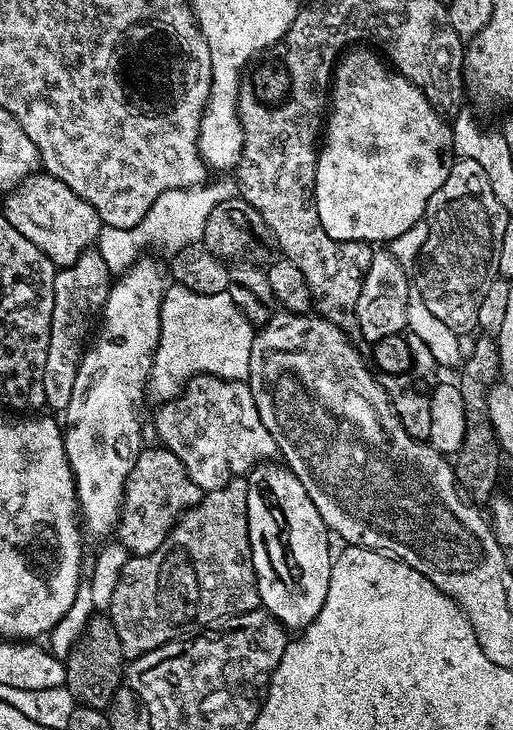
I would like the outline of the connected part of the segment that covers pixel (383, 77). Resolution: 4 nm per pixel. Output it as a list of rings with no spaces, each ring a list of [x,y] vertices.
[[[364,46],[345,51],[334,68],[330,111],[316,158],[316,209],[318,222],[322,222],[322,230],[326,230],[330,238],[346,242],[361,240],[380,246],[383,240],[390,242],[425,219],[428,199],[442,186],[444,178],[428,173],[428,99],[418,86],[385,63],[375,51],[367,50],[372,51]]]

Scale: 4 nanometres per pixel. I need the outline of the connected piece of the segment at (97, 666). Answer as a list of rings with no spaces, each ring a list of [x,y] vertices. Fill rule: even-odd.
[[[106,614],[93,615],[64,664],[66,664],[64,686],[70,690],[77,705],[92,709],[107,709],[117,689],[121,687],[126,657],[118,639],[118,632]]]

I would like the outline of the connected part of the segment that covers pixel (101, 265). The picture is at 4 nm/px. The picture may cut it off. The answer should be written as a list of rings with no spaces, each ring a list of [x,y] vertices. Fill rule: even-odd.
[[[97,250],[84,252],[78,262],[59,269],[56,273],[50,342],[46,350],[46,370],[42,378],[44,403],[49,409],[53,408],[53,413],[63,413],[70,406],[70,394],[74,394],[74,378],[78,378],[78,366],[90,343],[88,331],[91,328],[93,331],[98,317],[103,313],[104,303],[113,283],[114,275]]]

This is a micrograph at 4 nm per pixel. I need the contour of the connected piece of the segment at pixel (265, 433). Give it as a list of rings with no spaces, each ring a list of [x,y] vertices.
[[[203,374],[201,376],[193,376],[184,386],[183,392],[175,396],[172,400],[163,401],[159,405],[160,408],[156,412],[156,434],[160,438],[159,443],[163,447],[168,448],[178,458],[178,462],[182,462],[182,466],[186,466],[186,474],[190,474],[190,478],[200,487],[201,493],[213,492],[222,486],[226,486],[226,482],[237,478],[247,477],[248,473],[261,462],[268,462],[277,455],[276,443],[270,434],[270,430],[266,430],[266,426],[262,426],[262,418],[258,414],[258,406],[254,406],[254,394],[250,390],[248,383],[242,380],[224,380],[220,376],[210,376]]]

